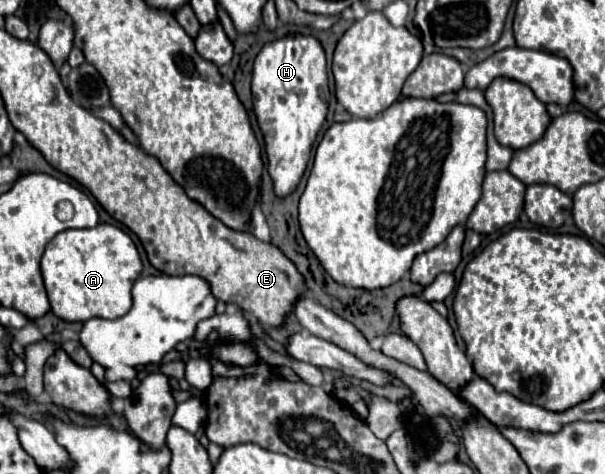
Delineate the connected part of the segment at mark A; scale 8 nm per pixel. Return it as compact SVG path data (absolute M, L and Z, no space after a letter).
M99 223L91 229L69 229L53 237L41 257L41 275L51 311L65 321L93 317L117 319L131 309L131 287L141 275L141 257L133 239L119 227Z

